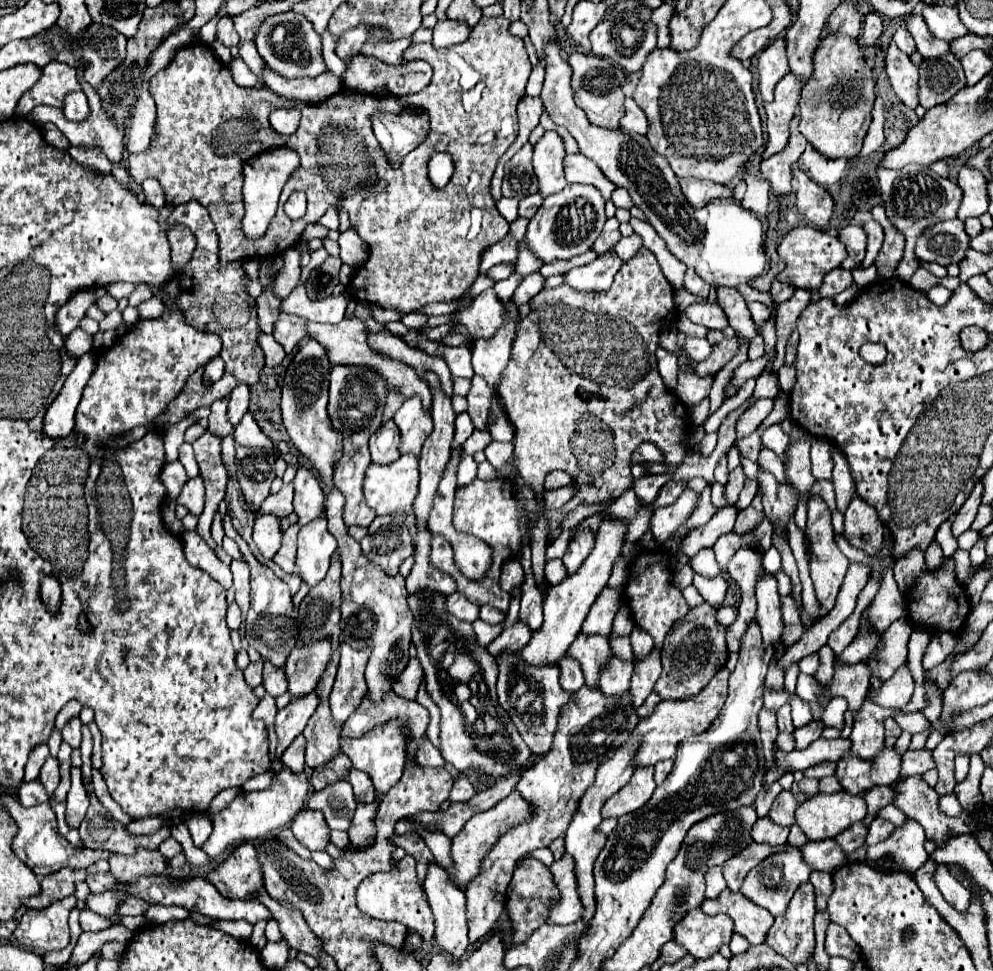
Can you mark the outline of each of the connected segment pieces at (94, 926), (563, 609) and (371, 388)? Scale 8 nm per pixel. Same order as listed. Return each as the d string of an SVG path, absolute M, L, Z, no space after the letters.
M82 910L80 914L80 924L82 924L82 930L90 930L90 932L96 932L96 930L102 930L102 928L108 928L110 922L104 920L104 916L96 916L92 910Z
M616 520L602 522L602 526L596 534L596 546L594 546L592 554L586 558L586 562L580 566L580 570L550 588L548 596L544 598L544 624L540 630L536 630L532 634L528 646L524 646L518 652L522 662L528 662L532 666L548 666L548 664L558 664L560 658L564 658L568 646L576 640L590 606L594 604L600 590L608 582L612 564L624 544L624 532L626 532L626 528L622 522L616 522Z
M334 366L330 372L330 402L328 402L328 416L332 416L332 426L344 436L344 452L342 458L336 462L334 470L334 484L346 498L344 506L344 522L346 526L370 526L376 518L374 510L364 502L364 474L370 466L370 450L368 438L382 426L382 408L386 402L386 382L384 378L376 378L372 370L360 370L360 366Z

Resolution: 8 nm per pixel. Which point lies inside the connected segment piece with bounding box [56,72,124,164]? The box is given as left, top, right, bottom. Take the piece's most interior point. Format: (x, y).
(98, 131)

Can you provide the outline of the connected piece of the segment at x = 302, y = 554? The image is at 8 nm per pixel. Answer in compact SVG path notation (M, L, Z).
M324 512L300 528L298 534L298 576L308 584L316 586L328 572L330 556L336 550L336 538L328 532Z

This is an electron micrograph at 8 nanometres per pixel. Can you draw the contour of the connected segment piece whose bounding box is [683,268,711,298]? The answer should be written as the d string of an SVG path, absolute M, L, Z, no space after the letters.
M692 268L686 270L683 287L690 292L690 294L696 294L696 296L707 298L710 286L711 285L703 281L702 278L692 270Z

